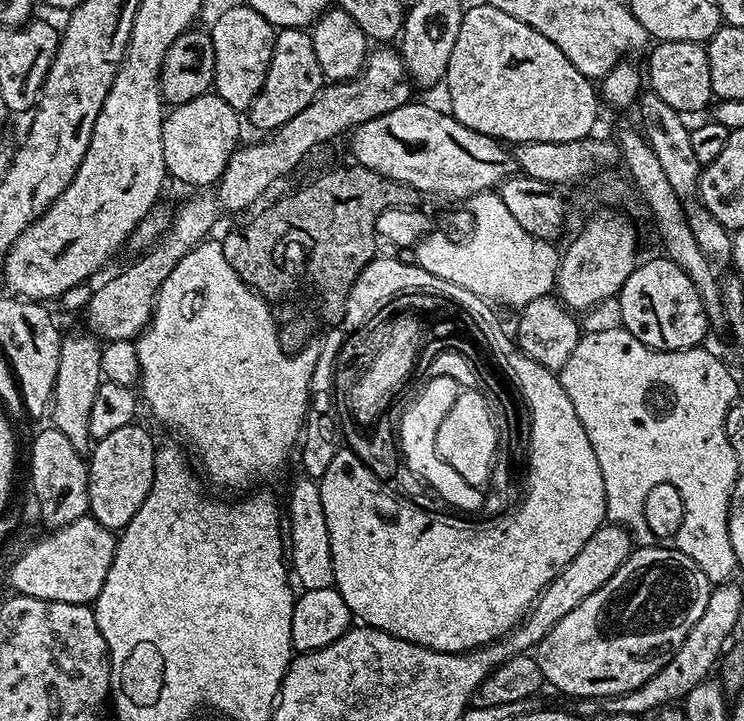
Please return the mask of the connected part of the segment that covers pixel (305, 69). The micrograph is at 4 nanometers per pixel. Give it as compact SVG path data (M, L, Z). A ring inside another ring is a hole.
M281 28L276 33L274 54L270 58L270 66L266 70L266 82L262 86L258 98L254 98L252 105L247 108L246 120L248 116L249 122L254 127L261 128L261 133L271 134L286 122L290 122L290 118L294 118L294 114L302 114L302 110L306 110L306 106L310 106L314 102L314 98L320 93L325 83L322 66L318 66L318 54L314 50L311 31L303 28Z

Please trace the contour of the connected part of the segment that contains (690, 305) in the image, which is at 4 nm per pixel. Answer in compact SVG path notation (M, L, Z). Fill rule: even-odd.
M664 254L657 260L637 263L635 270L620 287L618 303L620 305L623 328L638 342L659 352L677 352L683 348L699 348L710 336L706 310L698 290L687 276L685 270L676 265Z

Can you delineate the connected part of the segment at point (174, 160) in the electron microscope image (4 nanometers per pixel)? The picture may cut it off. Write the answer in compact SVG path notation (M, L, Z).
M205 94L185 104L175 105L165 115L162 130L167 175L181 185L193 184L196 190L215 185L223 176L228 159L241 143L240 120L236 116L239 116L237 109L231 108L215 94Z

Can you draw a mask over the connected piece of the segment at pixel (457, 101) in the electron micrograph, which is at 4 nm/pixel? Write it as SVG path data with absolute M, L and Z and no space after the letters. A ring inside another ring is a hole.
M480 2L473 8L471 5L465 11L443 83L448 84L447 107L454 119L470 130L480 131L509 145L574 142L587 140L593 135L598 105L597 85L582 75L574 62L570 62L570 58L566 58L566 54L554 46L554 42L550 42L550 38L538 34L538 30L526 22L518 22L518 18L510 18L510 14L486 2Z

